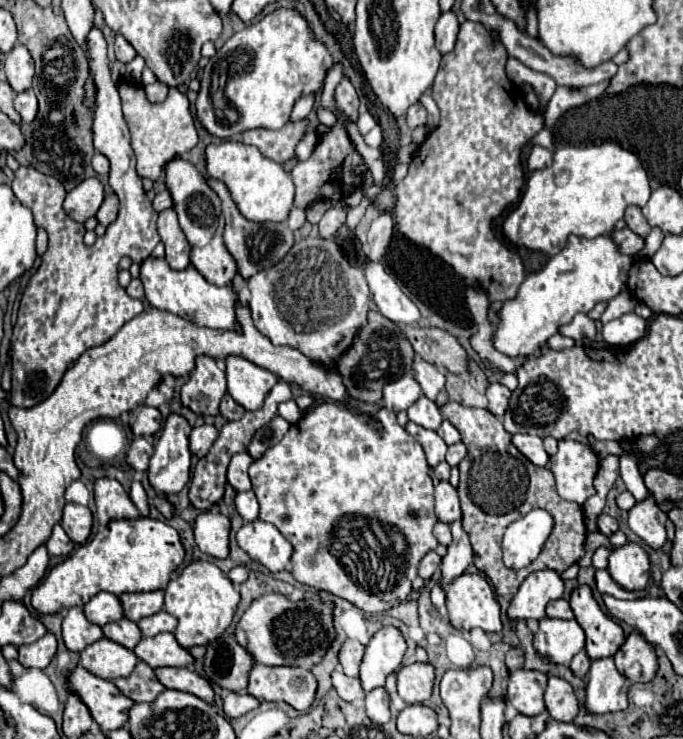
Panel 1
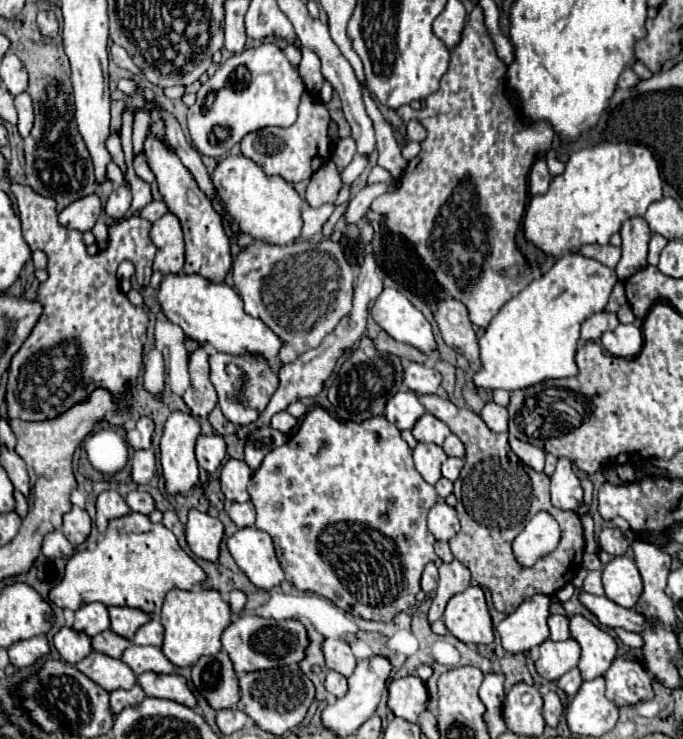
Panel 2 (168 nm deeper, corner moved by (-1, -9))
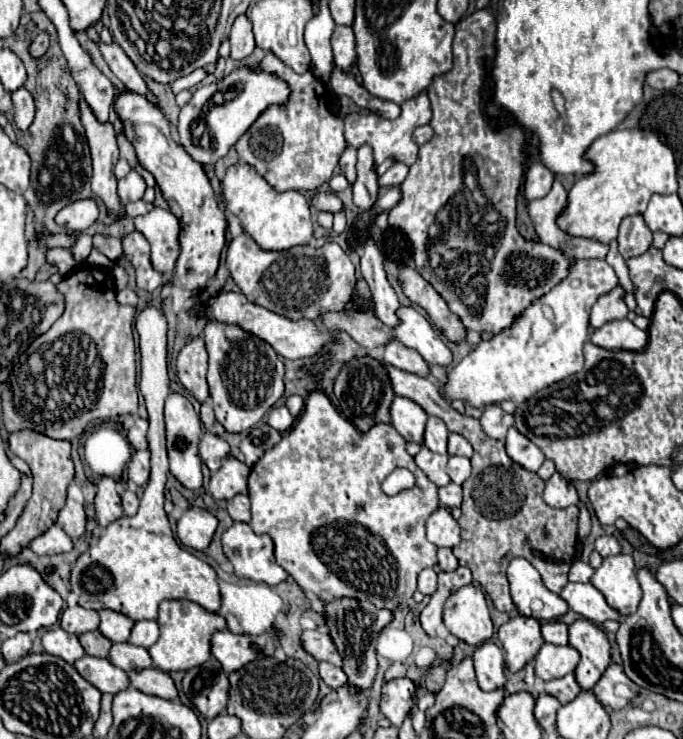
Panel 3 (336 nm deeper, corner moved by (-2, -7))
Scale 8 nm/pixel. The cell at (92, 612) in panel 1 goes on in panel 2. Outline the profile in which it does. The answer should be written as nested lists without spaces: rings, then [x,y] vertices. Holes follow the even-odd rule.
[[[89,603],[89,605],[81,607],[79,611],[75,611],[73,629],[83,631],[89,637],[107,631],[109,625],[111,625],[109,611],[107,611],[107,607],[103,603]]]

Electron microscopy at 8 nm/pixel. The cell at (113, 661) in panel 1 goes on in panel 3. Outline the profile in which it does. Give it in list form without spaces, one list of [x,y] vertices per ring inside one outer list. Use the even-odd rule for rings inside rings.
[[[84,655],[74,663],[74,667],[88,683],[92,683],[102,693],[114,695],[130,685],[128,675],[122,669],[114,667],[108,659],[96,659],[96,657]]]

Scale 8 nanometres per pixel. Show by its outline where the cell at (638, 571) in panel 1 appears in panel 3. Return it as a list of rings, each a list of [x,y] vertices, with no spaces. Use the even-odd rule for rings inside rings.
[[[618,553],[604,557],[602,565],[594,571],[590,583],[604,595],[606,603],[622,617],[634,613],[642,599],[642,589],[636,579],[636,565],[630,555]]]

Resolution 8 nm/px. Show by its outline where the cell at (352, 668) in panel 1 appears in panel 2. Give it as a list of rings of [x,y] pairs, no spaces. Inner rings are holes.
[[[325,639],[323,653],[325,653],[325,661],[327,661],[329,669],[341,673],[343,677],[351,677],[355,665],[357,665],[357,659],[347,641]]]

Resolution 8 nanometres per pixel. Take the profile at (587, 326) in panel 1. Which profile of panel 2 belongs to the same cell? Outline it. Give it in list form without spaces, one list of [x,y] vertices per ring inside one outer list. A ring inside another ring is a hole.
[[[595,313],[581,325],[581,341],[599,341],[605,331],[619,325],[615,313]]]

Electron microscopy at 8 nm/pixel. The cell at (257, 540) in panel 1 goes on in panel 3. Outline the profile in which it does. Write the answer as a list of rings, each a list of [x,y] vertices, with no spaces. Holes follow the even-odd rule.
[[[234,523],[226,529],[222,535],[222,547],[240,579],[274,587],[288,577],[274,559],[272,539],[268,535],[256,535],[248,523]]]

